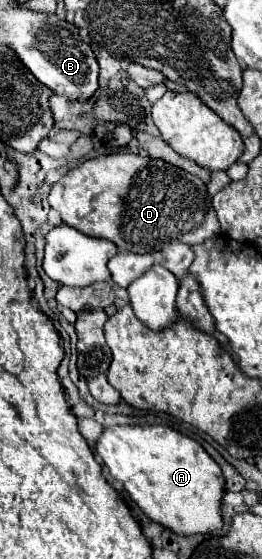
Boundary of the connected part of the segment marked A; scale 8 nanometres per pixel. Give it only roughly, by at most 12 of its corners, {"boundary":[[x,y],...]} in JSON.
{"boundary":[[112,425],[94,449],[152,521],[222,527],[224,477],[168,425]]}

